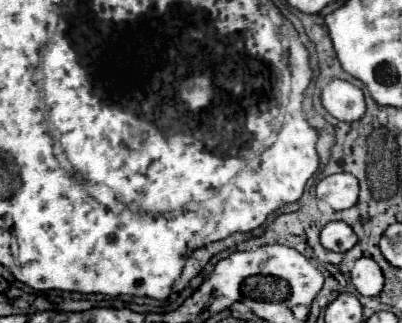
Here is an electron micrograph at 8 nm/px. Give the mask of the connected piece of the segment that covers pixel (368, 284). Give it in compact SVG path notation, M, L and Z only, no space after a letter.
M360 258L350 270L352 284L362 296L378 296L384 288L384 274L372 258Z

